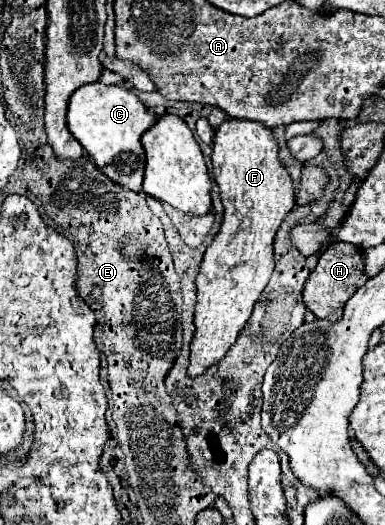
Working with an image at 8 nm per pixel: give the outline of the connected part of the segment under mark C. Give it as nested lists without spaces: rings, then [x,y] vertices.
[[[99,81],[89,83],[79,87],[79,91],[75,91],[69,99],[67,127],[71,135],[93,157],[101,173],[131,191],[141,191],[145,169],[145,151],[141,147],[141,135],[155,121],[157,115],[151,113],[133,91],[119,85],[103,85]]]

